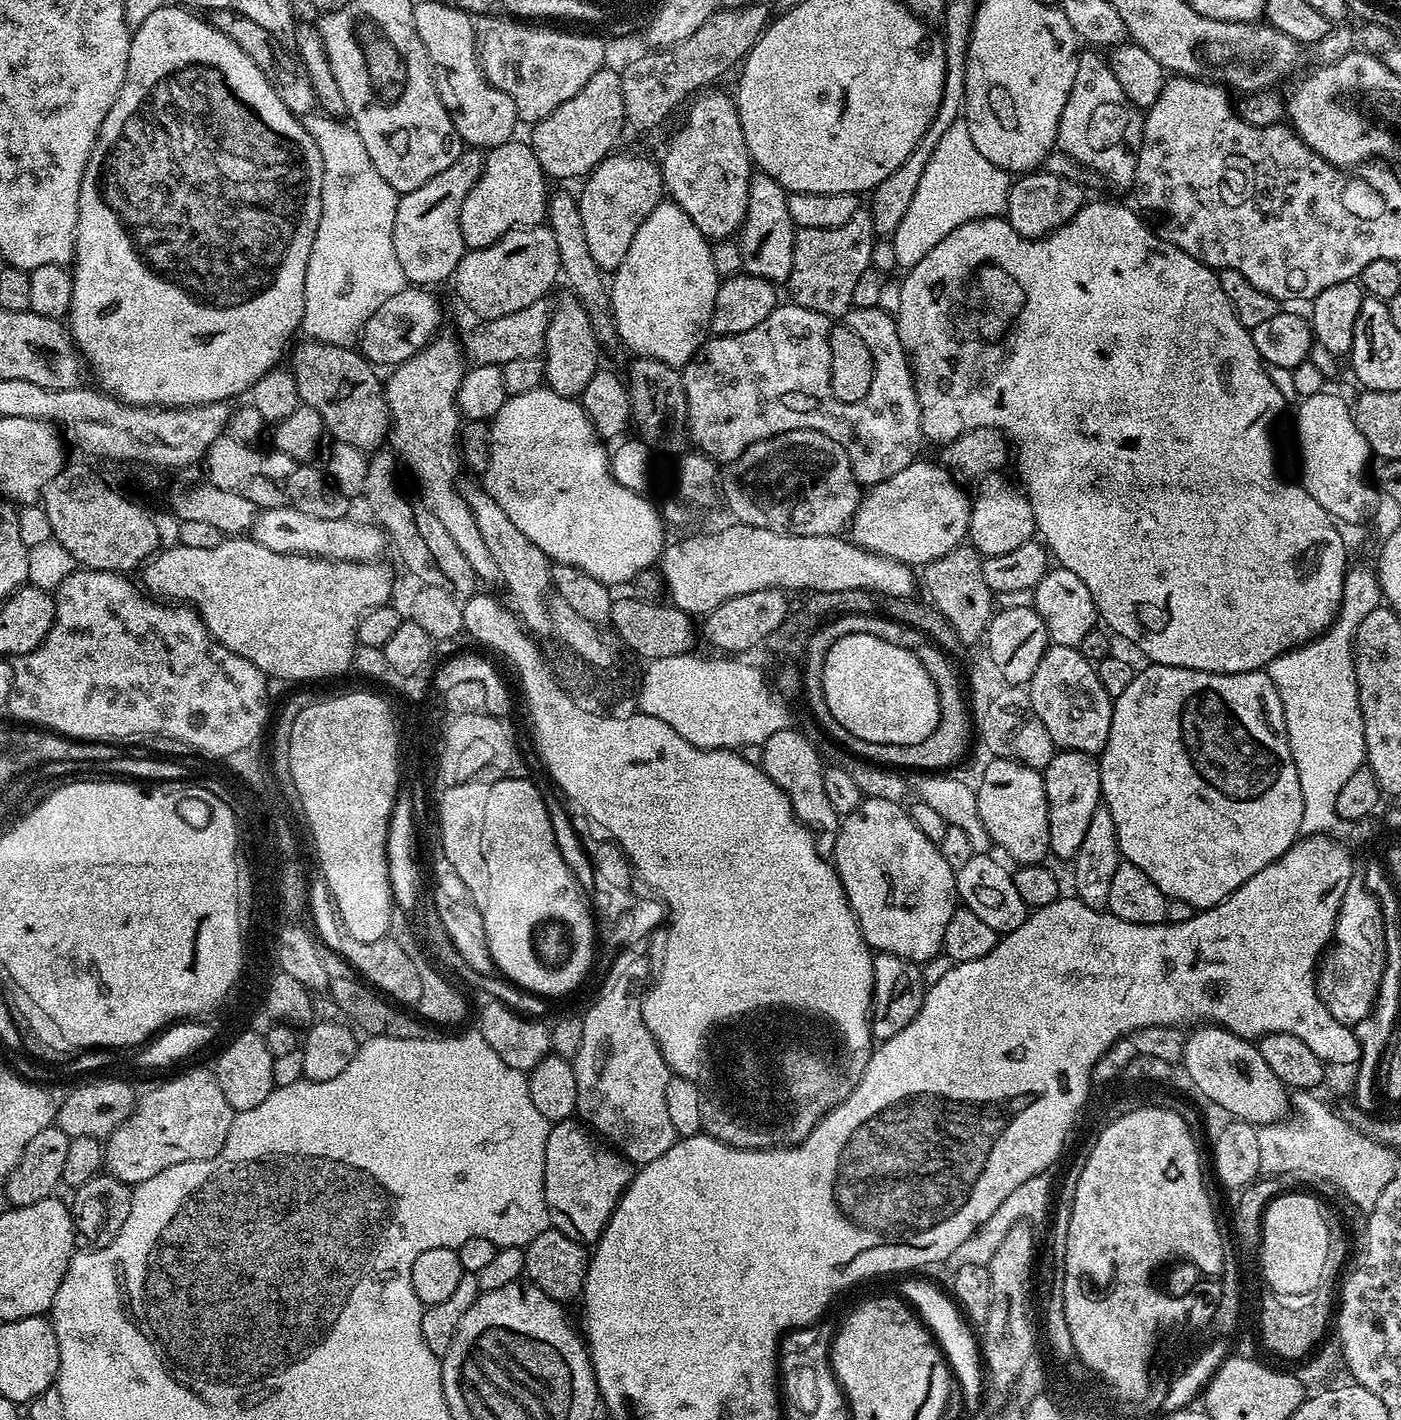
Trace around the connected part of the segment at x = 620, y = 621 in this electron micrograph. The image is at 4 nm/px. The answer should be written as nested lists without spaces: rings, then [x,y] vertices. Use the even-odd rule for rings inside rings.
[[[634,596],[615,597],[611,604],[609,623],[613,624],[617,639],[625,644],[636,654],[641,656],[641,661],[657,660],[658,658],[674,658],[675,656],[686,656],[693,651],[698,640],[698,624],[688,613],[672,607],[671,603],[644,604],[643,600]]]

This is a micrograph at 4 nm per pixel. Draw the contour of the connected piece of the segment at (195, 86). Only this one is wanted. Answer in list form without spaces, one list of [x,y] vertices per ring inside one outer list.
[[[161,6],[150,18],[147,18],[146,22],[138,26],[136,31],[132,32],[130,58],[128,59],[124,85],[116,96],[114,106],[110,106],[110,110],[100,127],[100,132],[96,135],[92,153],[86,162],[86,170],[82,174],[82,182],[80,183],[76,255],[70,268],[72,281],[74,282],[74,294],[70,302],[66,324],[72,333],[72,343],[75,344],[76,351],[86,361],[87,367],[88,364],[92,367],[92,372],[96,375],[97,381],[95,380],[95,383],[108,395],[114,396],[118,400],[124,400],[127,404],[143,404],[161,408],[187,408],[193,404],[228,402],[231,401],[231,396],[240,396],[243,392],[245,395],[260,378],[281,363],[279,360],[283,356],[285,359],[286,353],[293,343],[292,335],[301,331],[304,322],[306,266],[310,262],[310,250],[314,246],[314,234],[318,234],[318,222],[322,214],[322,154],[318,154],[318,146],[311,134],[304,129],[301,117],[295,116],[290,110],[286,110],[282,98],[278,98],[278,94],[272,83],[266,78],[266,74],[262,74],[262,70],[258,70],[258,66],[254,66],[254,58],[250,58],[250,54],[246,54],[246,50],[242,50],[242,46],[238,46],[238,42],[230,42],[230,38],[226,38],[226,34],[222,34],[205,17],[203,20],[200,16],[203,15],[183,6],[177,6],[177,8]]]

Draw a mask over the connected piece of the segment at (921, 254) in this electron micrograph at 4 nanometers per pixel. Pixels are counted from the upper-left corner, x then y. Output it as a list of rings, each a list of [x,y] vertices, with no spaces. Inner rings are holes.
[[[956,120],[930,154],[914,198],[896,232],[890,236],[897,267],[907,270],[917,265],[934,246],[938,246],[938,242],[942,242],[942,238],[946,238],[946,234],[956,232],[958,226],[966,222],[980,222],[985,216],[1003,217],[1008,211],[1012,182],[1009,173],[994,166],[994,162],[986,159],[978,146],[974,146],[968,121]]]

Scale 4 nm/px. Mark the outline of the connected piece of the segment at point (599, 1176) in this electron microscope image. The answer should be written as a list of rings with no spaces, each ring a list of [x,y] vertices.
[[[575,1119],[555,1121],[548,1130],[544,1163],[544,1197],[551,1227],[557,1228],[562,1234],[566,1234],[572,1240],[580,1241],[585,1246],[595,1245],[600,1239],[620,1196],[627,1190],[628,1183],[634,1175],[634,1165],[631,1160],[625,1158],[619,1151],[613,1150],[607,1143],[599,1139],[592,1140],[591,1135],[593,1136],[593,1133]]]

